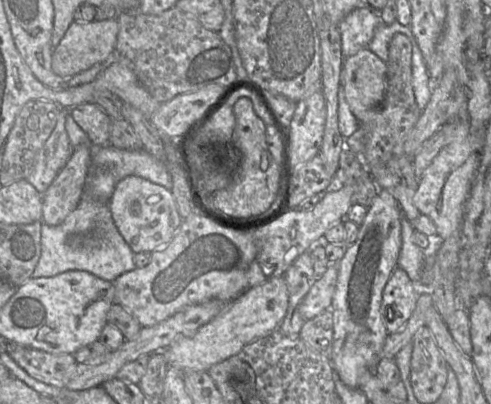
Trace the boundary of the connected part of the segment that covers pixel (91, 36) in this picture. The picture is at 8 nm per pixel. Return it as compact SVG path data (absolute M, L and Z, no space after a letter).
M117 18L102 21L92 20L90 22L74 21L54 49L52 56L53 72L65 78L72 78L94 65L110 59L114 53L118 29Z

